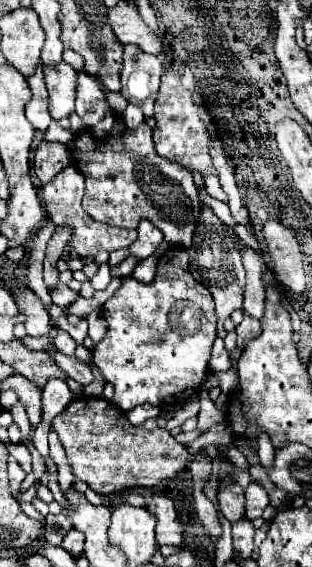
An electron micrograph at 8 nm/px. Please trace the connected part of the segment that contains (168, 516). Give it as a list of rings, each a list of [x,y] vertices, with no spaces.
[[[154,494],[148,510],[156,516],[158,524],[156,524],[156,542],[158,546],[164,544],[174,544],[180,546],[182,544],[182,526],[180,526],[180,518],[174,506],[174,500],[162,494]]]

